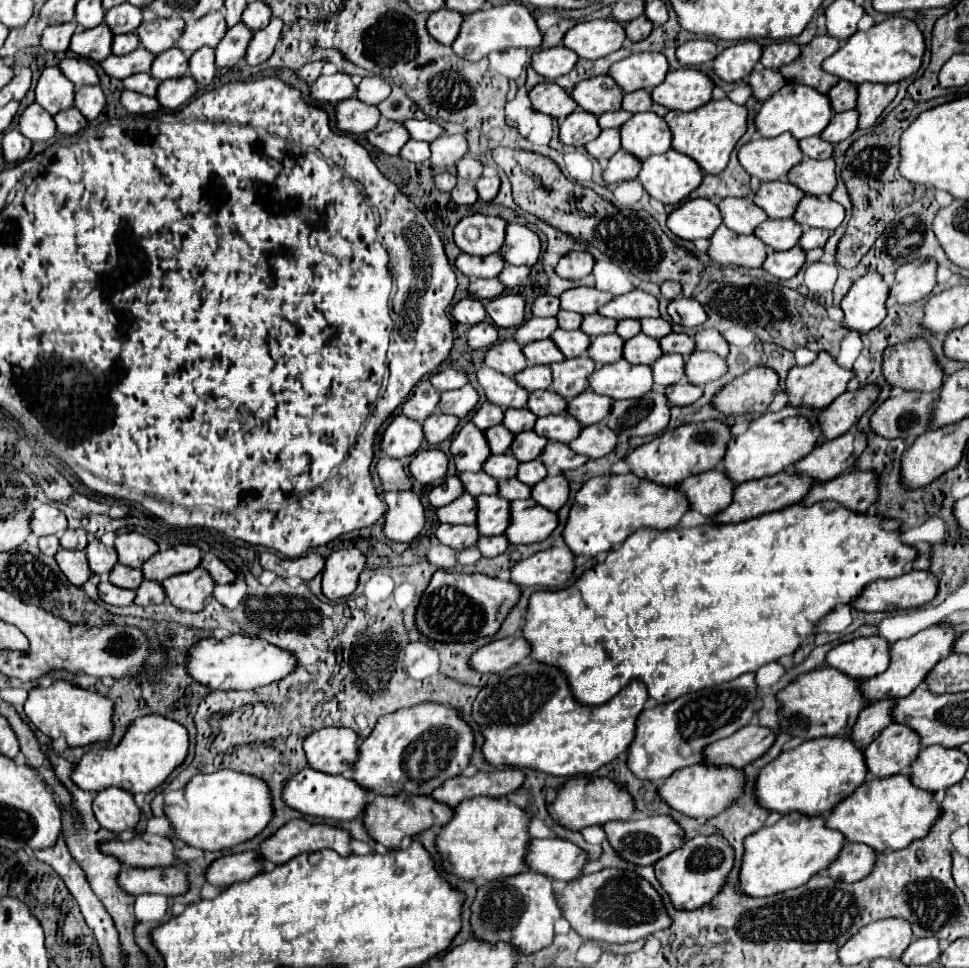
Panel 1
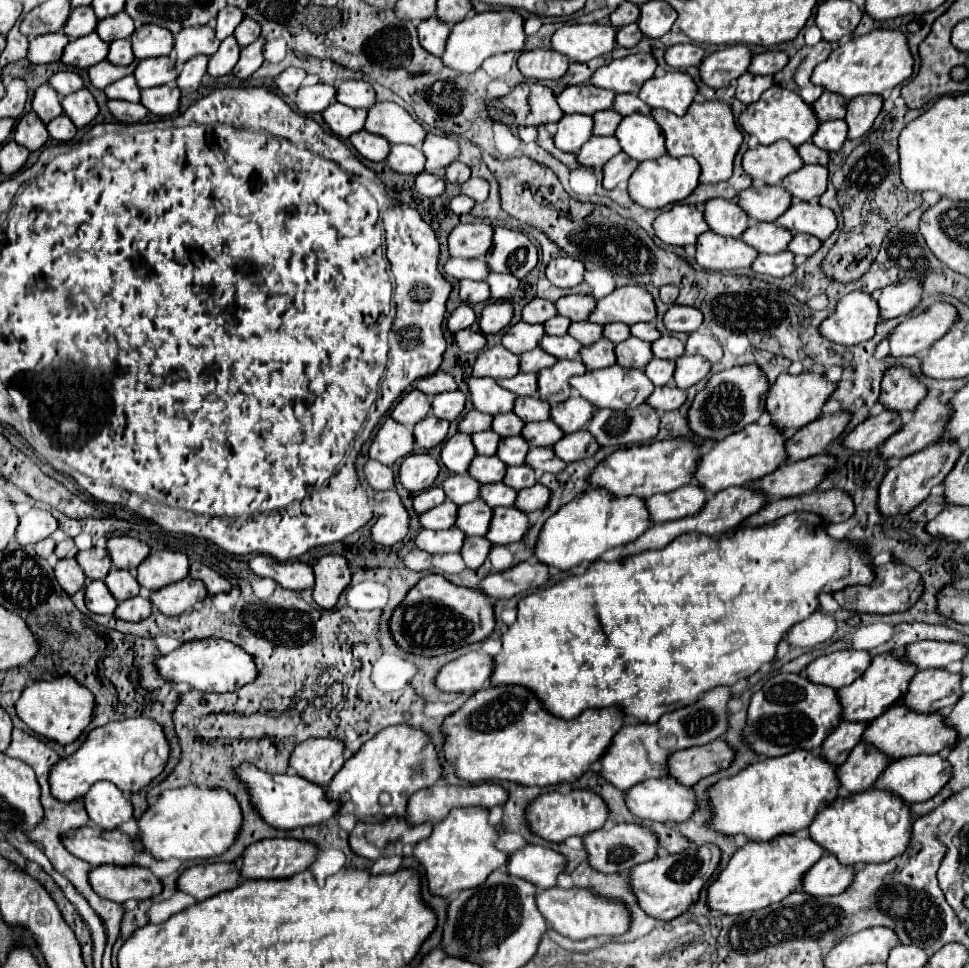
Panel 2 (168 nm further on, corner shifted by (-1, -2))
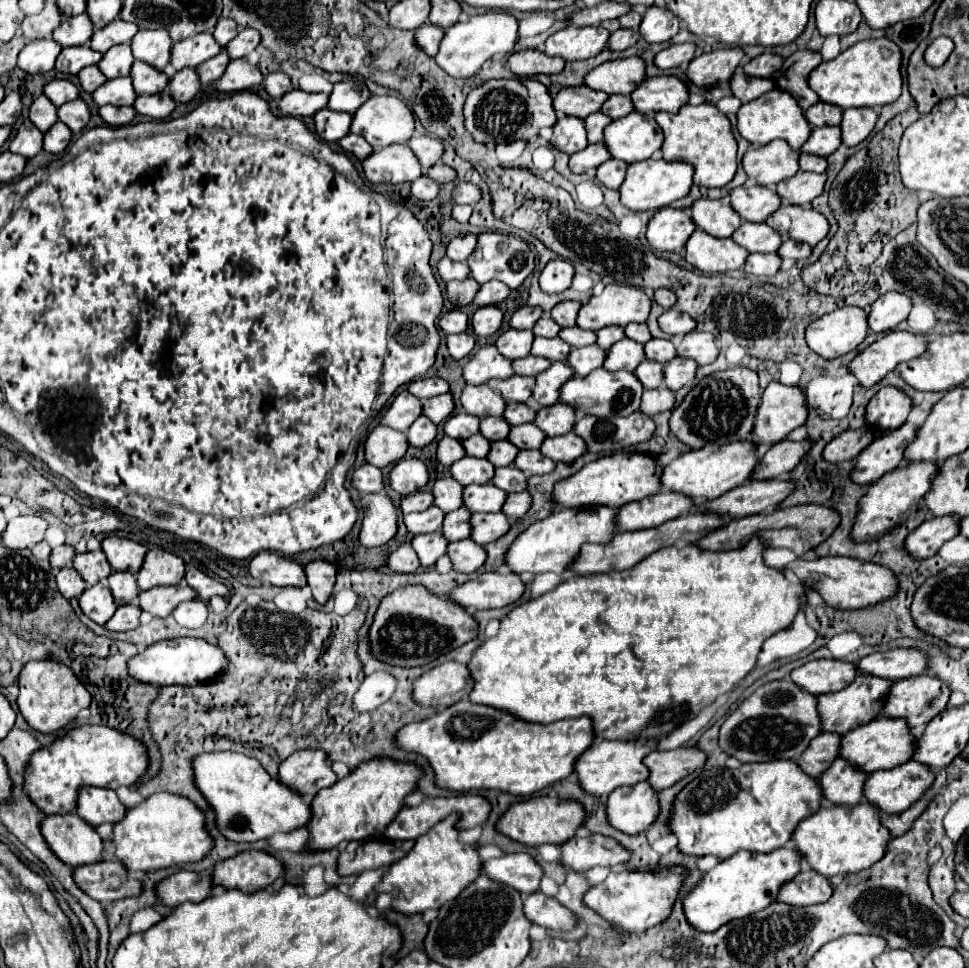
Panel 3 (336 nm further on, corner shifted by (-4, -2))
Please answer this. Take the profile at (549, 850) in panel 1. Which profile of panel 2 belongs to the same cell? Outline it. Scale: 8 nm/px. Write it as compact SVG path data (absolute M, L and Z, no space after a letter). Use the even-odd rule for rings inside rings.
M533 844L523 846L507 858L507 874L513 878L523 878L539 890L555 886L555 878L563 872L563 868L565 858L561 854Z

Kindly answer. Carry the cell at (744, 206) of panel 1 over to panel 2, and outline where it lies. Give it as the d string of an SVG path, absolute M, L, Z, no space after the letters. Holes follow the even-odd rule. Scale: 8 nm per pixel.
M725 198L707 200L703 214L709 228L721 236L739 238L741 232L745 232L745 228L749 226L747 214L733 200L725 200Z

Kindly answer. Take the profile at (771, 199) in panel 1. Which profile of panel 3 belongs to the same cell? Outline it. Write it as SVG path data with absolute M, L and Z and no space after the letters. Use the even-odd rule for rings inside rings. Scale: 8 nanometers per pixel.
M766 186L734 188L730 198L732 198L732 208L748 222L764 222L782 204L780 196L768 190Z

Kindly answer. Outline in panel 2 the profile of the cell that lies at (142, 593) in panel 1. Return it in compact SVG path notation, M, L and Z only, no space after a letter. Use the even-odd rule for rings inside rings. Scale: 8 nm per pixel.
M135 596L133 600L125 600L117 606L117 610L113 612L115 618L119 620L127 620L127 622L139 622L139 620L145 620L149 614L151 614L151 604L147 598L141 598L141 596Z

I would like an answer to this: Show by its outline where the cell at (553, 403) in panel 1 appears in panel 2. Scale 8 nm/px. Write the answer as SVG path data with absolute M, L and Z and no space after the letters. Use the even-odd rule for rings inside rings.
M515 398L513 412L523 420L523 422L541 422L549 420L549 404L545 400L537 398Z

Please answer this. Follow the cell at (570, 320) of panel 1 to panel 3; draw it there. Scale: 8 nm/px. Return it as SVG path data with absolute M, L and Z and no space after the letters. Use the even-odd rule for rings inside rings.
M544 314L544 316L536 322L536 326L534 326L534 334L536 334L536 336L544 336L544 338L554 338L554 336L558 336L560 330L562 330L562 328L552 320L550 314Z

